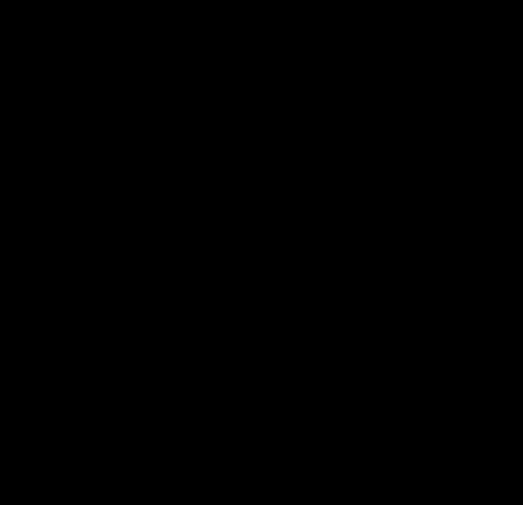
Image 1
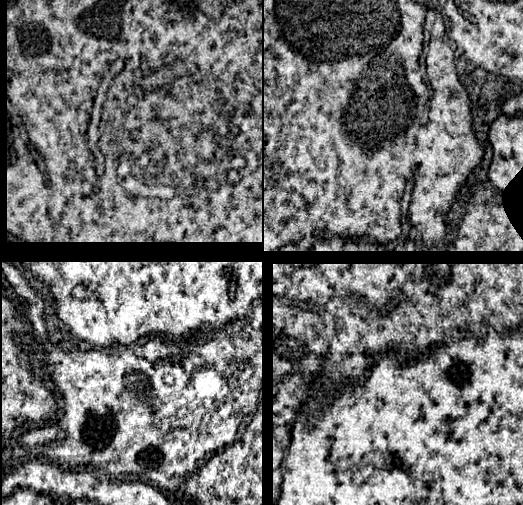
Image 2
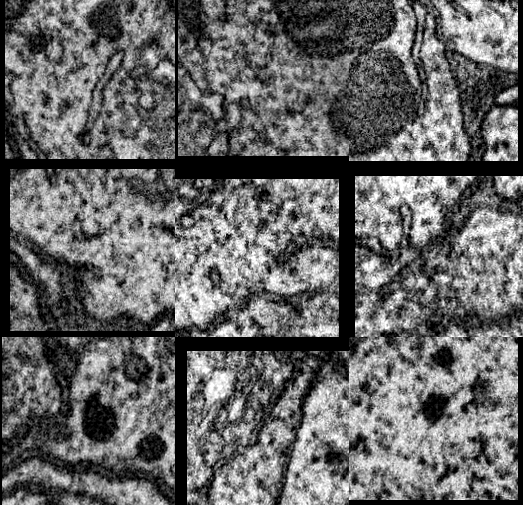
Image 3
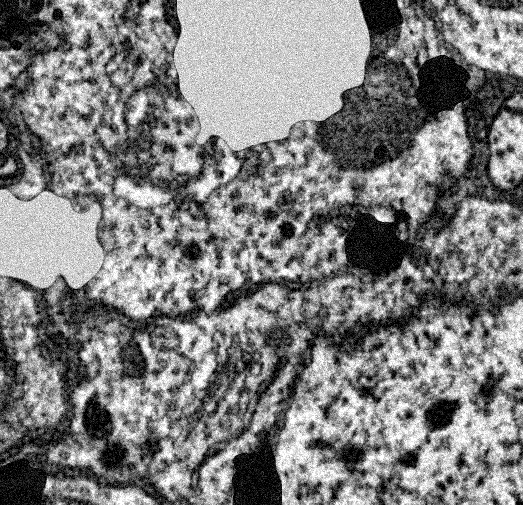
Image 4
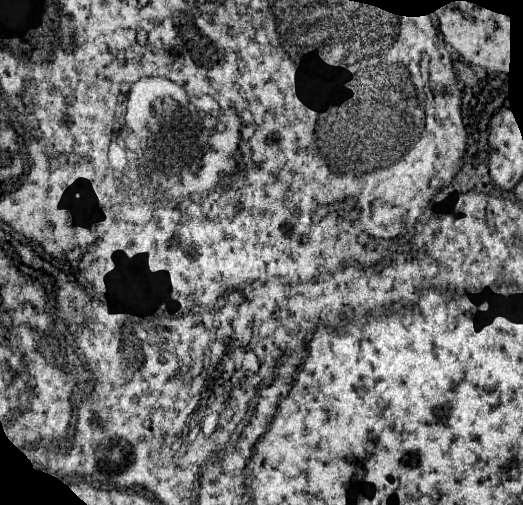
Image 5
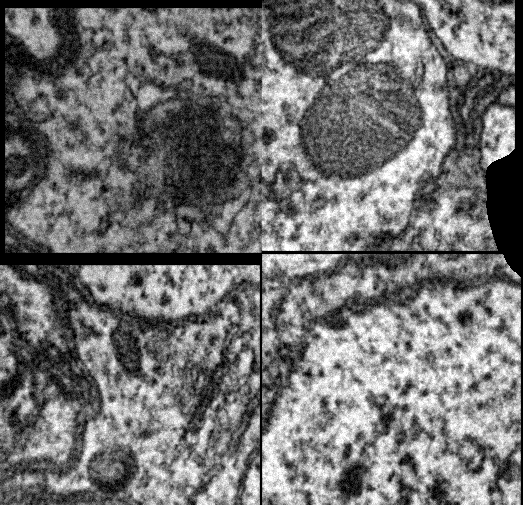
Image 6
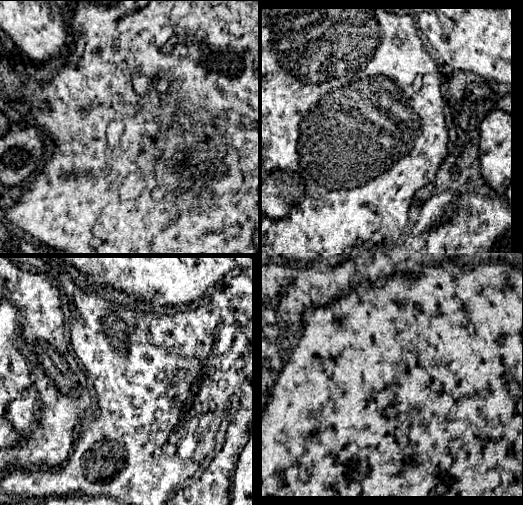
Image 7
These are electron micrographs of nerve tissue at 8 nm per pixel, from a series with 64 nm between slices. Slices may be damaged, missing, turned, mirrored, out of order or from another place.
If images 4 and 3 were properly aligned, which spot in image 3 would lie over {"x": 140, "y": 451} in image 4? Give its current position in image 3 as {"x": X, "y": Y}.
{"x": 142, "y": 451}

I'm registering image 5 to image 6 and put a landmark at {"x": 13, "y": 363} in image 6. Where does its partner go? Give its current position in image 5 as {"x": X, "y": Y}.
{"x": 15, "y": 351}

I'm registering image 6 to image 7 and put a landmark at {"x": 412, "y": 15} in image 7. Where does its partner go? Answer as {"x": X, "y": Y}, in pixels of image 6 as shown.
{"x": 416, "y": 5}

